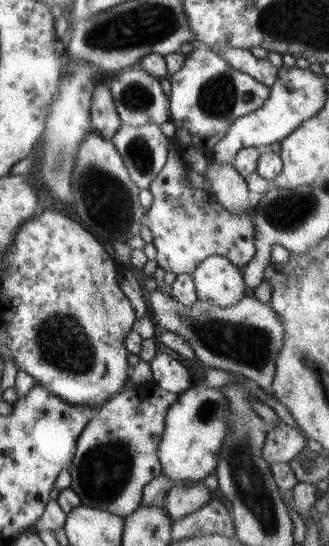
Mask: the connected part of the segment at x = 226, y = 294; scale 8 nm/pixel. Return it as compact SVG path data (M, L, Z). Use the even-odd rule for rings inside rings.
M212 255L205 258L191 275L197 298L217 307L234 306L246 294L242 270L226 257Z

